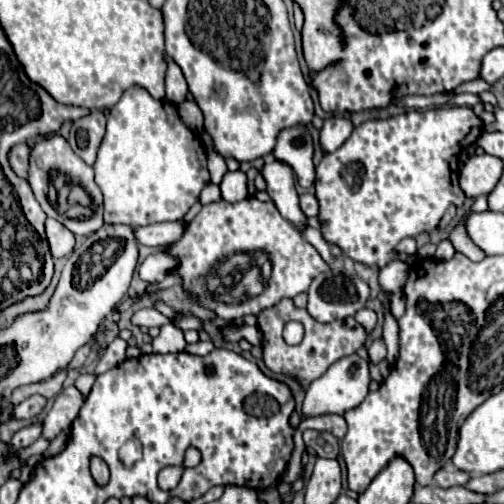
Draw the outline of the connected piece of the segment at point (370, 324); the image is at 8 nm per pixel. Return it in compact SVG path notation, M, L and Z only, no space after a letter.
M362 308L362 310L356 312L354 318L364 326L364 330L366 330L368 334L372 334L372 330L374 330L374 326L376 326L376 312L374 312L374 310Z

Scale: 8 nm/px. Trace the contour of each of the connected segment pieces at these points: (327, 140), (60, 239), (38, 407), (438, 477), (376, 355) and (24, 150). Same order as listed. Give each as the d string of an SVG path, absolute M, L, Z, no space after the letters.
M332 116L328 120L324 120L324 126L320 130L320 144L324 148L324 152L334 152L336 148L340 148L340 144L346 142L346 138L350 136L350 132L354 130L350 118L340 118L340 116Z
M54 218L46 220L46 236L54 258L70 256L74 250L74 234Z
M34 394L34 396L26 398L22 404L14 406L12 414L18 420L34 420L44 410L44 406L46 406L46 398L40 394Z
M447 462L443 465L436 474L434 474L434 480L438 486L442 488L450 488L450 486L464 486L468 482L468 474L462 472L462 470L456 470L456 467L452 462Z
M374 340L368 348L368 360L370 364L378 364L386 358L386 346L384 346L384 340Z
M18 144L16 148L12 148L12 152L8 154L8 160L12 164L12 170L20 178L28 178L28 164L30 164L30 146L28 144Z

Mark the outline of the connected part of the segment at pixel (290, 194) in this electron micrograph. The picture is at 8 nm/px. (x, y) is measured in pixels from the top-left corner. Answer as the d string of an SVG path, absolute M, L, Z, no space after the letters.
M268 160L264 164L262 176L266 178L268 184L268 196L276 204L278 212L296 228L304 230L308 226L304 212L300 210L298 204L298 192L294 188L294 172L286 164L280 164L278 160Z

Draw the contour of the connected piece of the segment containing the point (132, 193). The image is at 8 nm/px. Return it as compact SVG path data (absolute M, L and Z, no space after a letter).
M130 86L118 104L110 108L106 134L98 148L94 170L96 184L104 194L104 222L128 224L134 228L184 218L192 204L200 200L202 188L210 184L204 144L200 144L196 134L180 120L176 104L152 98L150 92L142 86Z

